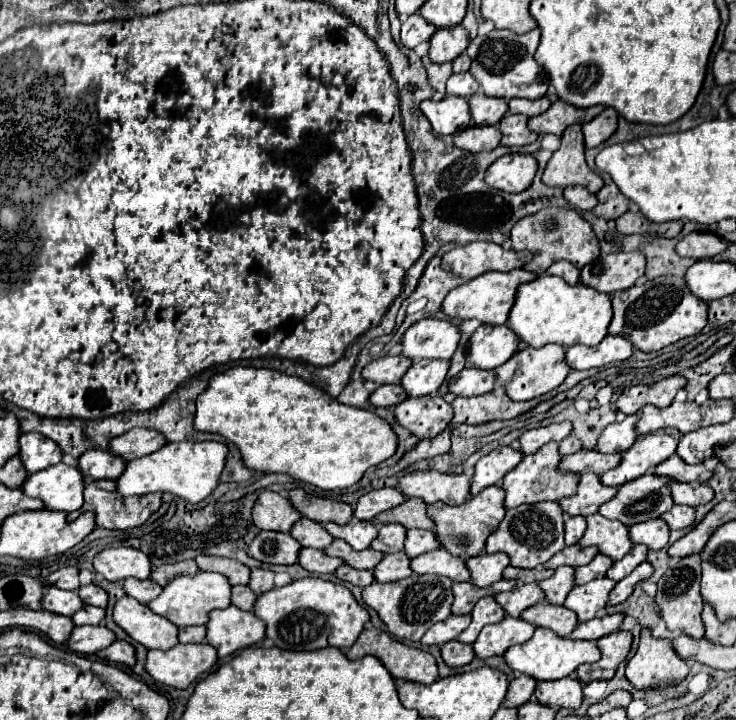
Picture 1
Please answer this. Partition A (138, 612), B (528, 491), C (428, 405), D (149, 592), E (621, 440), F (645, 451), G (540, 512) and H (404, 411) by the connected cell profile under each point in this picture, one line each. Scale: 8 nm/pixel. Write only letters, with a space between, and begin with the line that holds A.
A
B
C H
D
E
F
G

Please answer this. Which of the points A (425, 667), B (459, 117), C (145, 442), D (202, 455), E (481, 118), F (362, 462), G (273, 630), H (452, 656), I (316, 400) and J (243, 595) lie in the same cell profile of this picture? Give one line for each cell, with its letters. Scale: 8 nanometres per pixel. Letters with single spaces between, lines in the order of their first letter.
A
B
C
D
E
F I
G
H
J

